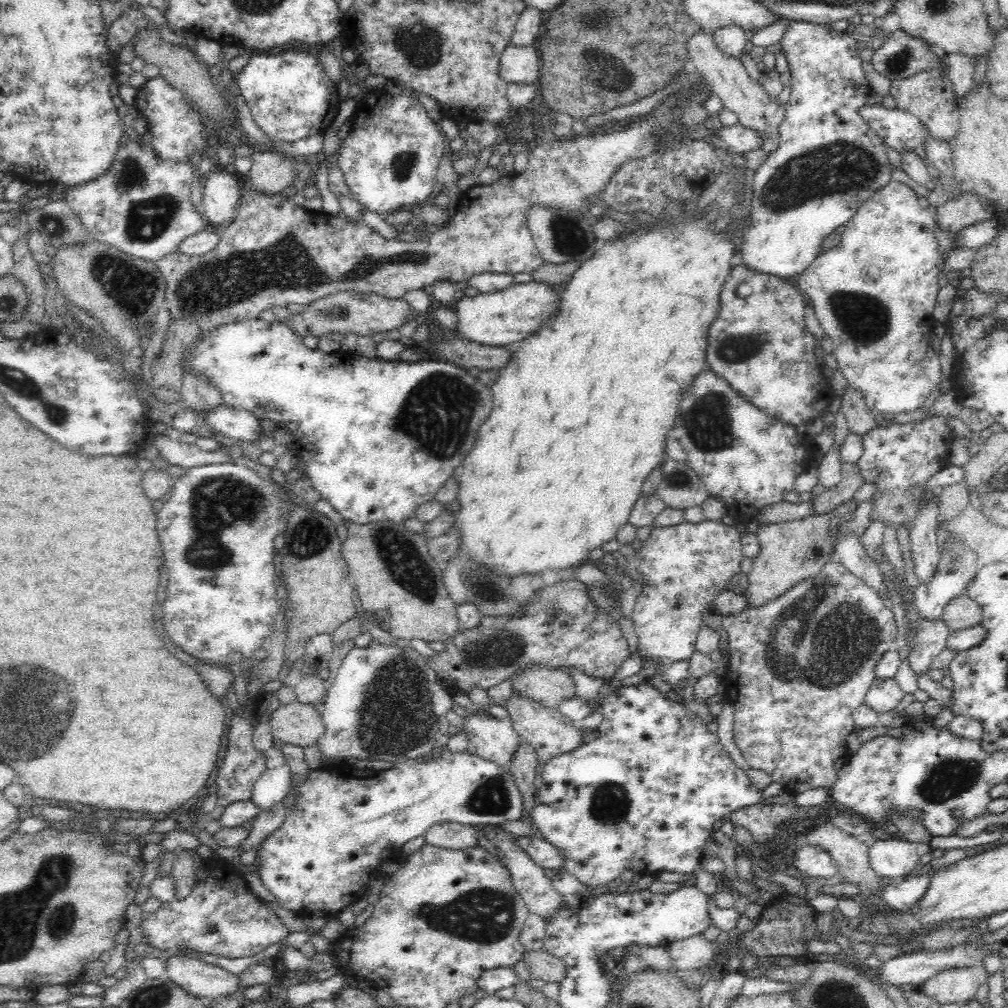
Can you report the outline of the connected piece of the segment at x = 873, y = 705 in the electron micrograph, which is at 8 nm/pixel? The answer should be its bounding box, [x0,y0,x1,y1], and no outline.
[863,679,905,714]

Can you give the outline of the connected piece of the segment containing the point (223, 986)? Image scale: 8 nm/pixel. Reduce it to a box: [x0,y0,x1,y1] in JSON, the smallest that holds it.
[166,955,243,999]

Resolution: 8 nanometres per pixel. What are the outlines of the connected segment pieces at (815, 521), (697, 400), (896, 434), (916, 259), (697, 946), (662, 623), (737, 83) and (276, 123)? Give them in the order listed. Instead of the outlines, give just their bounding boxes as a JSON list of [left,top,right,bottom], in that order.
[[742,515,835,608],[666,368,818,522],[855,415,952,534],[796,180,941,415],[666,937,715,971],[631,521,743,661],[688,32,785,153],[233,51,341,144]]

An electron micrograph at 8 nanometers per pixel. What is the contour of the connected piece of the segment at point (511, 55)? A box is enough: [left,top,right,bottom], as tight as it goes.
[500,46,540,84]

